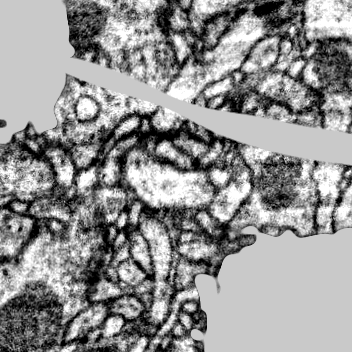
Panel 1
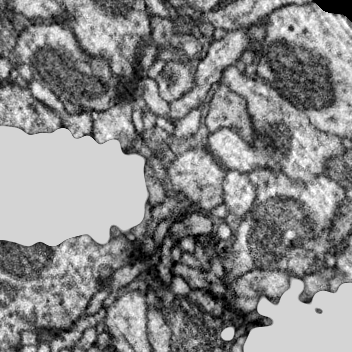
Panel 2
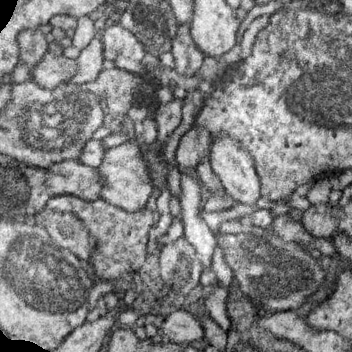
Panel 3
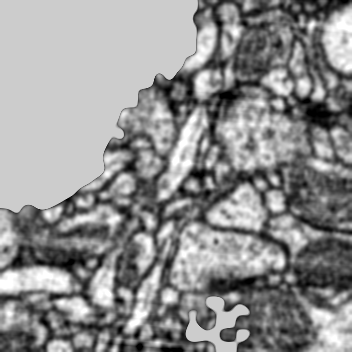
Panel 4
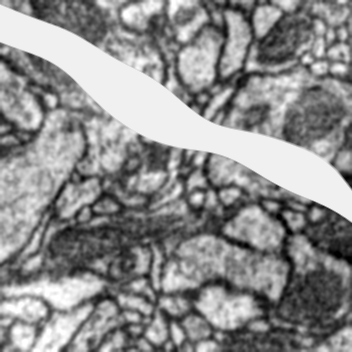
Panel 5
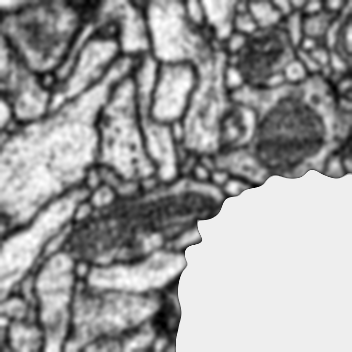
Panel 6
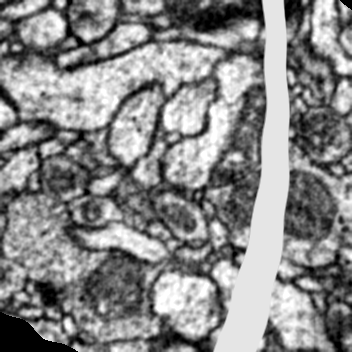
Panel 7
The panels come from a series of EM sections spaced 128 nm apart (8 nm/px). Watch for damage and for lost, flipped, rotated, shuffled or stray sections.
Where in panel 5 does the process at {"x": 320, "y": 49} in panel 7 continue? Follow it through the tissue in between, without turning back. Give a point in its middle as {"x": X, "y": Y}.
{"x": 239, "y": 31}

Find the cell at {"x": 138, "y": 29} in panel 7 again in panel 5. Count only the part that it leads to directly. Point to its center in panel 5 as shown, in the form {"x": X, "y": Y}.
{"x": 137, "y": 17}

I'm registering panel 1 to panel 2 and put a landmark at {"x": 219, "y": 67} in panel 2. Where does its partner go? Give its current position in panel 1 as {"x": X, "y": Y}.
{"x": 163, "y": 302}

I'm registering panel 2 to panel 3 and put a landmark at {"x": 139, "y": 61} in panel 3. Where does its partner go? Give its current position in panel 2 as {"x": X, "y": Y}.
{"x": 207, "y": 285}

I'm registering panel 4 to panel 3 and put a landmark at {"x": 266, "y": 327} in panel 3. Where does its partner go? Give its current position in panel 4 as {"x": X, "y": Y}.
{"x": 30, "y": 284}

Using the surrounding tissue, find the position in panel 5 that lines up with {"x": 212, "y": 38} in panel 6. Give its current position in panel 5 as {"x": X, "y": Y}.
{"x": 231, "y": 31}

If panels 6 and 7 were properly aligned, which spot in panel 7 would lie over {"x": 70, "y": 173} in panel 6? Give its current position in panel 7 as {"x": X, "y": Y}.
{"x": 73, "y": 110}

